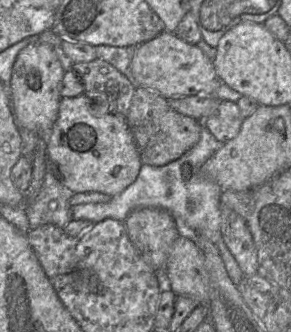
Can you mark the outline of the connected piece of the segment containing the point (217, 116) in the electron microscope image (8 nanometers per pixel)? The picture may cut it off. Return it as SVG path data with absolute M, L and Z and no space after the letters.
M221 101L216 112L203 121L203 125L222 143L226 143L239 134L244 121L237 103Z

